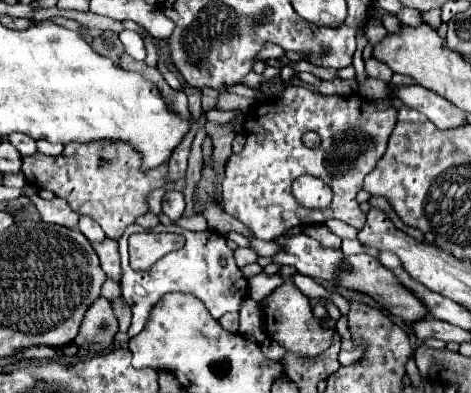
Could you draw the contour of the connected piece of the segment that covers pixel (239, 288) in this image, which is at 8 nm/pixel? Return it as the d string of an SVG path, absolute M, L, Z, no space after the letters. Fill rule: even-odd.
M132 224L124 232L124 236L120 238L120 256L122 256L120 288L122 288L124 300L132 308L132 324L128 328L130 338L136 336L144 328L152 306L168 292L194 294L196 298L200 298L204 302L204 306L210 310L210 314L214 318L220 318L226 312L238 312L240 310L242 300L248 296L248 282L246 282L242 270L236 266L234 250L228 248L224 236L220 236L218 232L212 232L212 230L192 232L192 230L184 230L184 228L176 226L176 224L172 224L172 226L158 224L152 232L176 232L176 234L182 234L186 238L184 248L162 256L148 270L132 270L130 264L128 264L128 239L134 232L144 232L144 228L138 226L138 224ZM220 258L226 258L228 264L222 266Z

